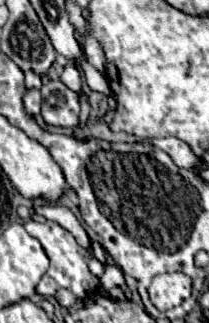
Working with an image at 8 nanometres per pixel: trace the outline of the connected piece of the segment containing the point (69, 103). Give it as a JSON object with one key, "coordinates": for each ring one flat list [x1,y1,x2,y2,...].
{"coordinates":[[49,80,41,88,43,108,41,116,51,126,77,126,79,124,79,100,77,92,69,90,61,80]]}

